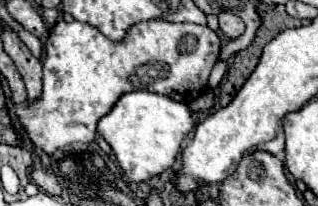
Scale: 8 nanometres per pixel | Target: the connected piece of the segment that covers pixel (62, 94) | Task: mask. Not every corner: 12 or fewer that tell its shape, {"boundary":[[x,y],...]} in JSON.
{"boundary":[[147,20],[121,42],[57,22],[43,96],[17,106],[47,154],[85,146],[115,102],[193,102],[219,36]]}

